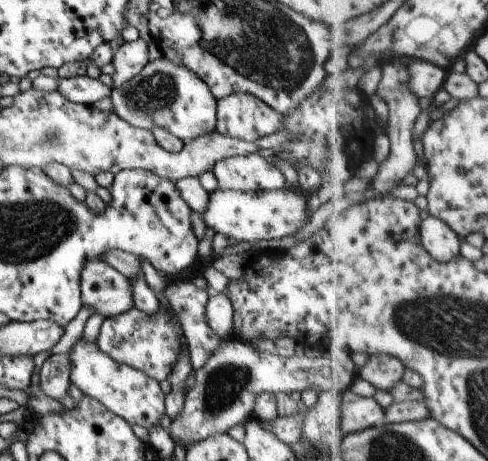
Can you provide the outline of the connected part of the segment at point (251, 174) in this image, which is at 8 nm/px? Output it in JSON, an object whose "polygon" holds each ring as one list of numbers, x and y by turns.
{"polygon":[[257,153,218,161,212,172,218,188,233,191,275,191,286,182,281,170]]}

